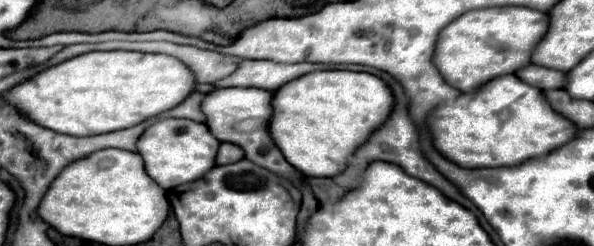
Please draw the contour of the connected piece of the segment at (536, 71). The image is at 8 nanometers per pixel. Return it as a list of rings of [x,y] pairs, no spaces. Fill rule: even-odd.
[[[538,64],[526,66],[526,70],[520,70],[516,74],[530,86],[538,86],[540,90],[556,90],[556,88],[566,88],[566,74],[558,70],[548,70]]]

